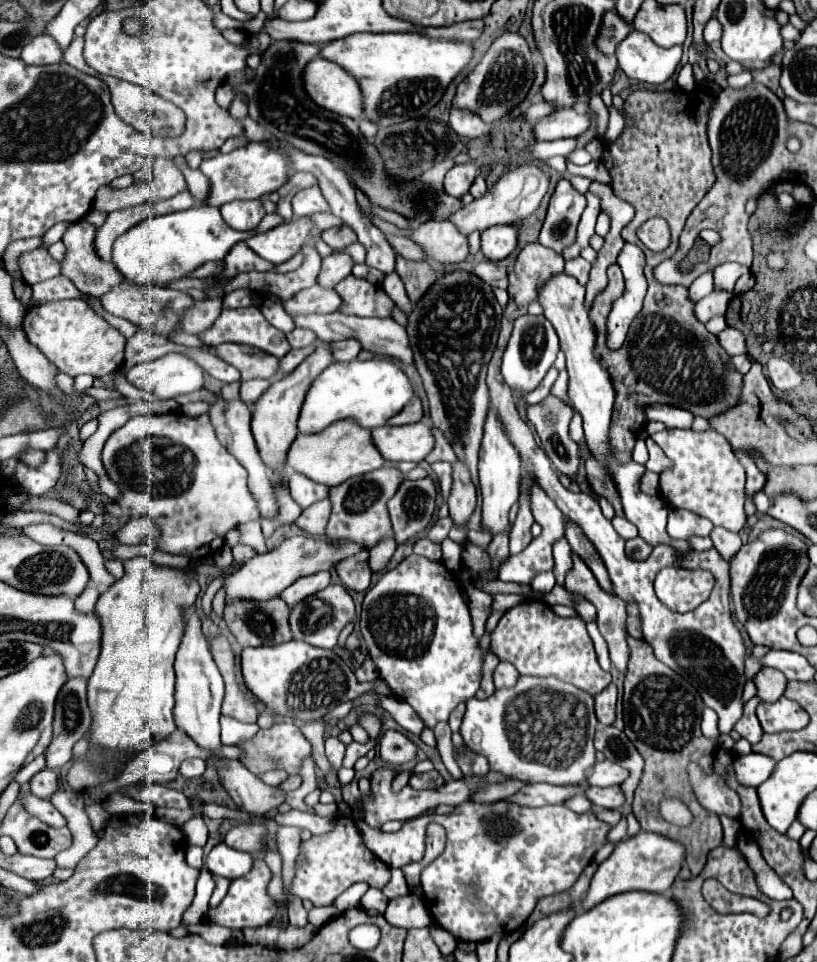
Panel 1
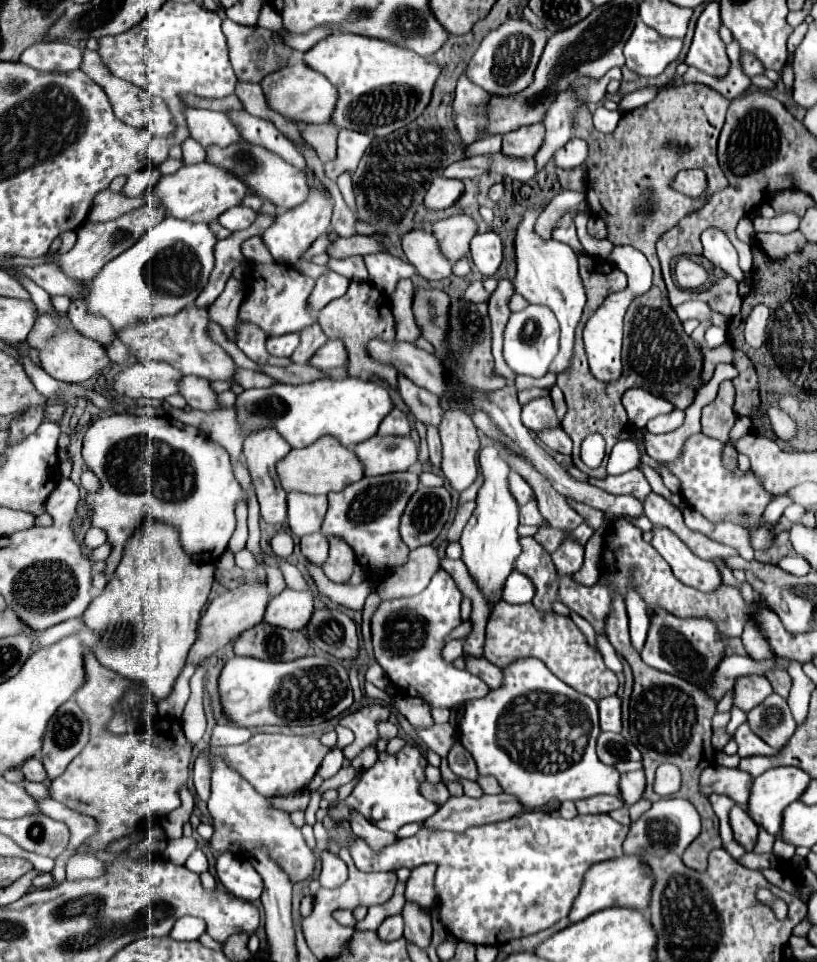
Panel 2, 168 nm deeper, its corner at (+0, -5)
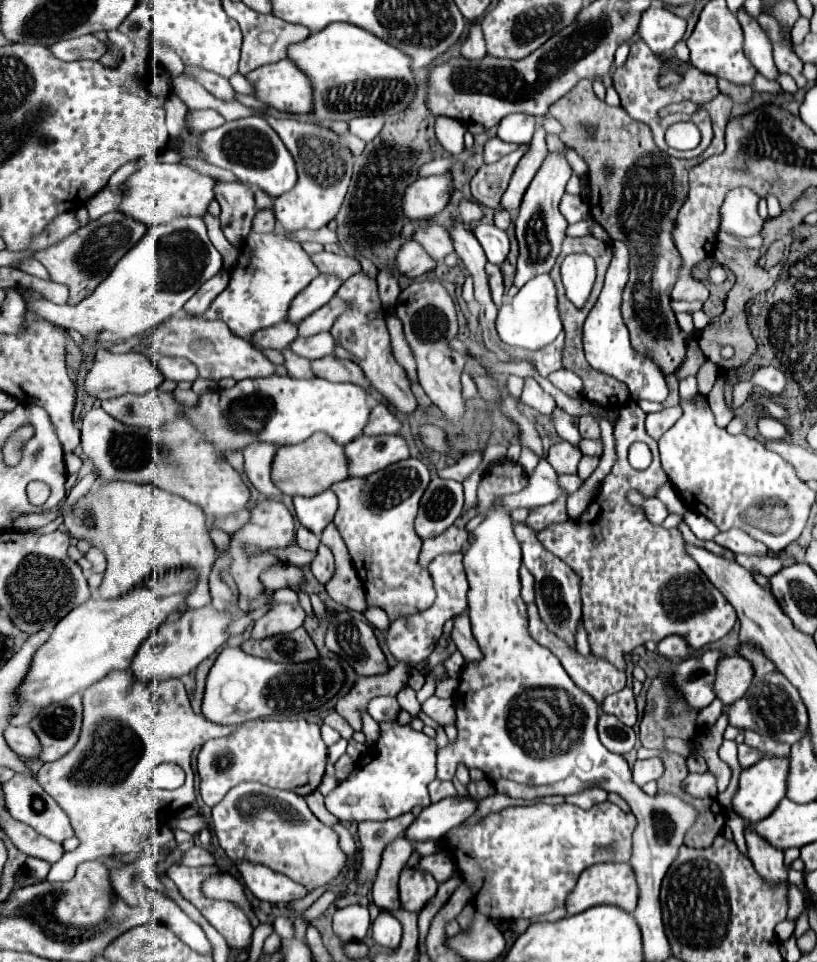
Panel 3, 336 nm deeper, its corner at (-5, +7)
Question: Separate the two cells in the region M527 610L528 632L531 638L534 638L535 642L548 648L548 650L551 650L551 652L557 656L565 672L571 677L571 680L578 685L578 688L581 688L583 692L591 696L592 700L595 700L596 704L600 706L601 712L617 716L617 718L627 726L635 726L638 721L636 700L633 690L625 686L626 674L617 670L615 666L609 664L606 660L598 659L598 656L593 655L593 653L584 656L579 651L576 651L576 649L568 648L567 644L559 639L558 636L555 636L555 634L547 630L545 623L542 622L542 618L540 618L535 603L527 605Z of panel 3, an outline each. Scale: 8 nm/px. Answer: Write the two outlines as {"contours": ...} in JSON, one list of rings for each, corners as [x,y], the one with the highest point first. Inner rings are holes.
{"contours":[[[[535,603],[527,605],[528,610],[528,632],[531,638],[534,638],[535,642],[541,644],[541,646],[551,650],[555,656],[557,656],[561,665],[565,669],[565,672],[569,674],[571,680],[581,688],[583,692],[586,692],[588,696],[591,696],[592,700],[595,700],[598,706],[602,706],[604,698],[614,694],[614,692],[619,692],[625,688],[626,674],[617,670],[615,666],[609,664],[606,660],[598,659],[598,656],[593,655],[593,653],[584,656],[576,649],[568,648],[558,636],[552,634],[545,627],[545,623],[542,622],[540,614]]],[[[623,688],[619,692],[614,692],[604,698],[603,704],[600,707],[601,712],[617,716],[623,724],[633,727],[638,721],[638,712],[635,696],[631,688]]]]}

